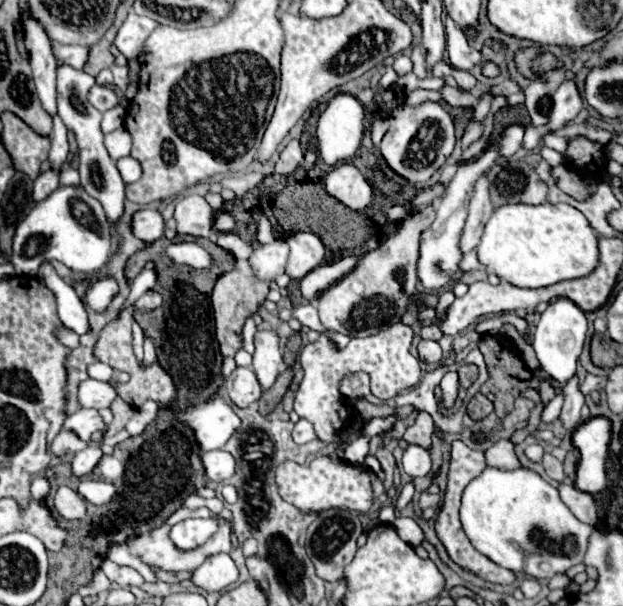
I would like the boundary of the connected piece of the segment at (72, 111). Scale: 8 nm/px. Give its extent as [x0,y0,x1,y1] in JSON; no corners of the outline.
[58,67,126,223]

